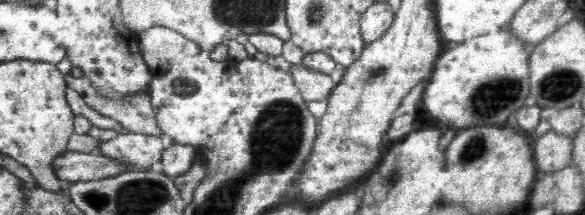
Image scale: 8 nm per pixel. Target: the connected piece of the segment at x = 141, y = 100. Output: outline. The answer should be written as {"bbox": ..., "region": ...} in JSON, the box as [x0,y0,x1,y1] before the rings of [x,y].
{"bbox":[65,76,162,137],"region":[[[65,76],[66,84],[82,96],[89,109],[119,122],[131,133],[141,133],[159,137],[162,130],[156,122],[156,110],[153,107],[150,90],[142,91],[129,99],[105,99],[93,83],[85,76]]]}

